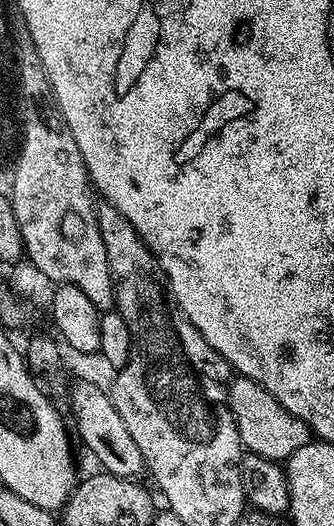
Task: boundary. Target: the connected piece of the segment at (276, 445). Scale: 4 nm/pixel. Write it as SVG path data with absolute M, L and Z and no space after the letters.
M236 375L227 384L226 390L228 408L232 410L240 446L245 452L267 459L286 461L294 453L298 453L302 445L313 442L314 436L306 421L294 417L294 413L286 410L265 387L258 385L258 381L245 375Z

